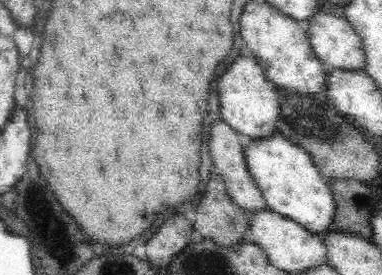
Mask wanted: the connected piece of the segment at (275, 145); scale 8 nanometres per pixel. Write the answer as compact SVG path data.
M276 132L259 138L243 138L242 143L249 174L261 191L267 208L293 219L313 233L321 235L330 230L336 204L325 178L304 148Z

